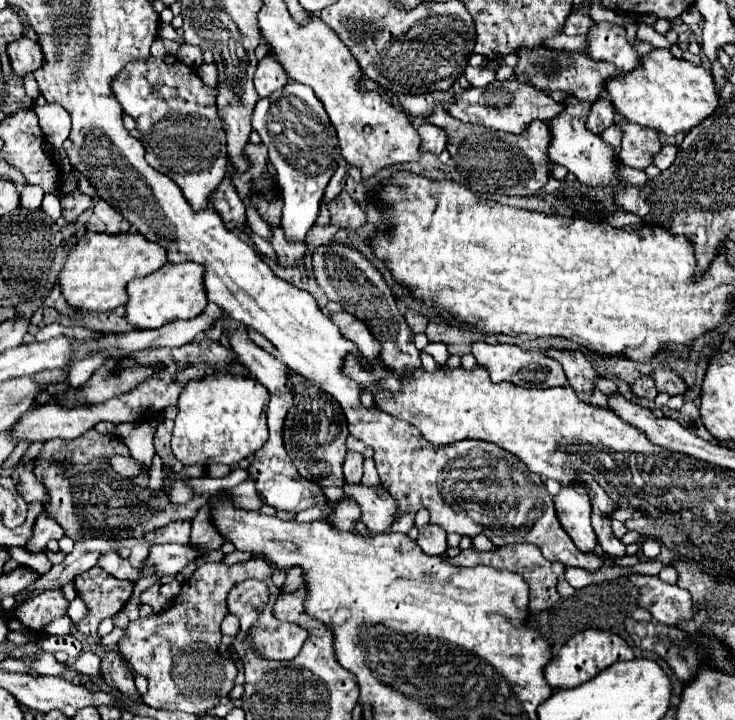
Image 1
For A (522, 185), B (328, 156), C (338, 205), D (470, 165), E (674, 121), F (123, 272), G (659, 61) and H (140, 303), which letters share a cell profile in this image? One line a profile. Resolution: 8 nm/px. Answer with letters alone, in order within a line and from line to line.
A D
B
C
E G
F
H

